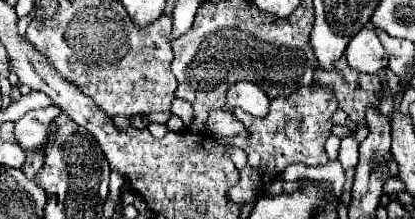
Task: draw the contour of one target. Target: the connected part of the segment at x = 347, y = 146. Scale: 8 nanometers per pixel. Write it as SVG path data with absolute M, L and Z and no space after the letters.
M346 135L342 137L342 145L340 145L340 155L338 161L342 163L344 169L354 169L358 163L358 141L354 135Z

